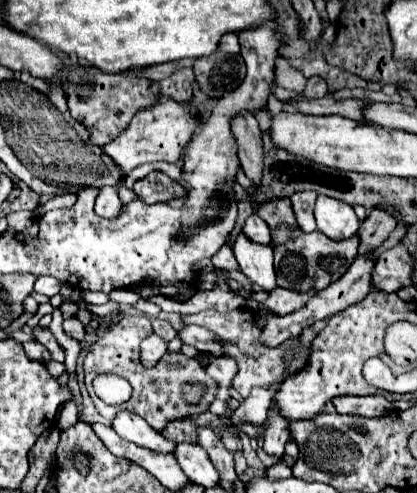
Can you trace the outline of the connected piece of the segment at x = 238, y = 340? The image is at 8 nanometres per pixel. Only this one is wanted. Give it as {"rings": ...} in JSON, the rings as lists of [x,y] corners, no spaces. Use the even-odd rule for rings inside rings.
{"rings":[[[237,308],[237,310],[227,312],[227,314],[221,314],[217,310],[203,310],[203,312],[197,312],[197,314],[187,314],[187,316],[183,316],[183,320],[185,320],[185,324],[205,326],[221,338],[221,342],[225,344],[225,356],[235,358],[237,364],[239,364],[239,372],[233,378],[233,386],[243,398],[249,396],[253,386],[269,386],[269,384],[281,382],[283,376],[285,376],[285,364],[283,364],[283,358],[281,358],[283,352],[289,350],[291,346],[299,348],[297,338],[281,344],[279,348],[265,348],[263,344],[259,344],[257,338],[261,334],[261,330],[255,324],[255,314],[245,310],[245,308]]]}

